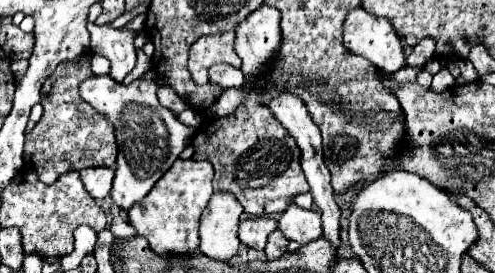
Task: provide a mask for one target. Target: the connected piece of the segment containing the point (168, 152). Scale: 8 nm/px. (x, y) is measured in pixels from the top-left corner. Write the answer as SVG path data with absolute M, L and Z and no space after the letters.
M149 70L143 78L133 80L127 86L113 82L109 76L93 76L81 82L81 98L115 126L119 156L111 198L123 212L129 212L133 204L141 202L149 194L155 182L171 168L195 134L193 128L181 124L169 108L159 104L155 76L157 72Z

